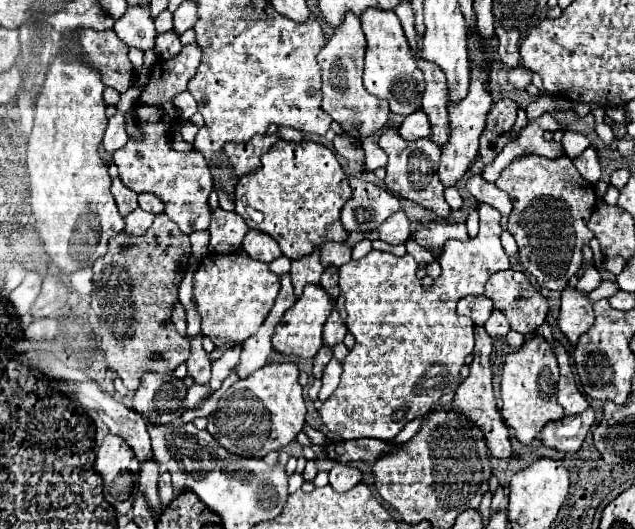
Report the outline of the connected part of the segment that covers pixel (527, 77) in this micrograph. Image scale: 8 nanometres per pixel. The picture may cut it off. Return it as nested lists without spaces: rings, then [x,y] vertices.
[[[511,68],[507,72],[507,82],[515,88],[527,88],[531,82],[531,70],[527,68]]]

